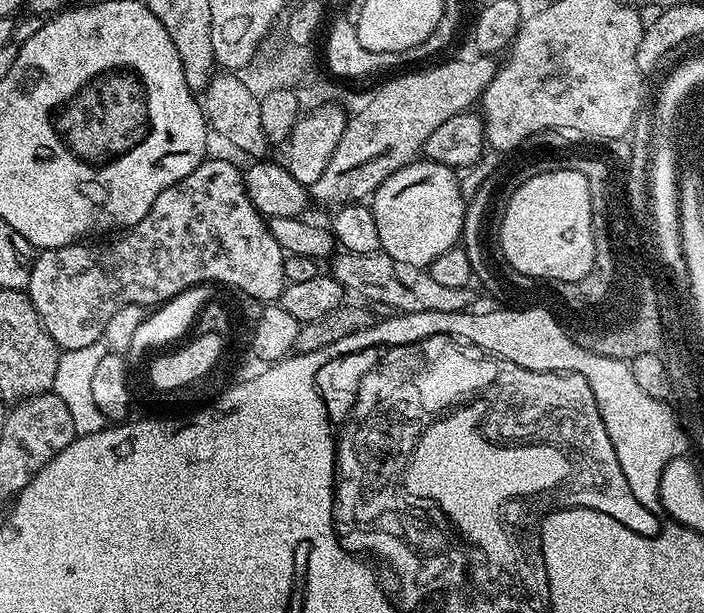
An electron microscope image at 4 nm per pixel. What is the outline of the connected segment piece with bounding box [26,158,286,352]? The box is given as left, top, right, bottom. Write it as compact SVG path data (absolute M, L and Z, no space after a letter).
M205 158L201 164L197 166L190 174L186 174L186 178L179 180L174 186L170 186L166 190L162 190L162 194L158 194L158 198L154 202L154 206L150 206L150 214L146 214L146 218L142 218L142 222L138 222L134 227L127 229L117 240L112 240L109 244L92 244L96 242L77 242L67 244L61 248L43 249L33 259L32 269L30 270L30 282L27 286L28 297L34 302L34 310L38 310L38 318L45 332L50 334L50 338L54 338L54 342L63 351L82 350L82 346L90 346L94 342L102 339L106 330L106 322L110 322L110 318L117 310L122 310L122 306L130 306L131 304L142 304L145 306L159 306L167 303L182 291L193 288L196 285L207 285L211 282L213 285L229 284L232 288L237 288L237 293L244 293L252 299L261 302L276 302L285 290L286 281L284 278L284 252L282 246L278 244L269 228L269 221L261 216L260 212L254 206L254 202L250 202L248 191L244 185L243 171L238 167L235 168L228 160L212 160L213 158Z

